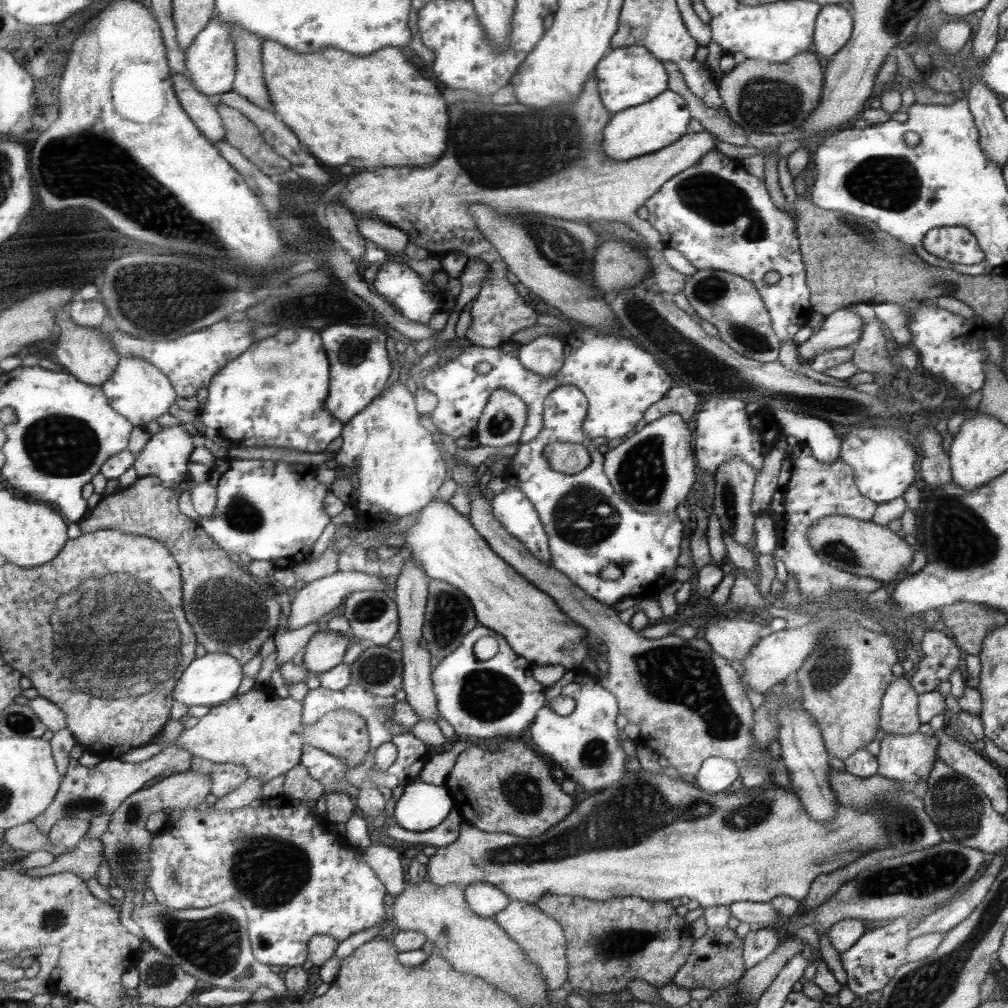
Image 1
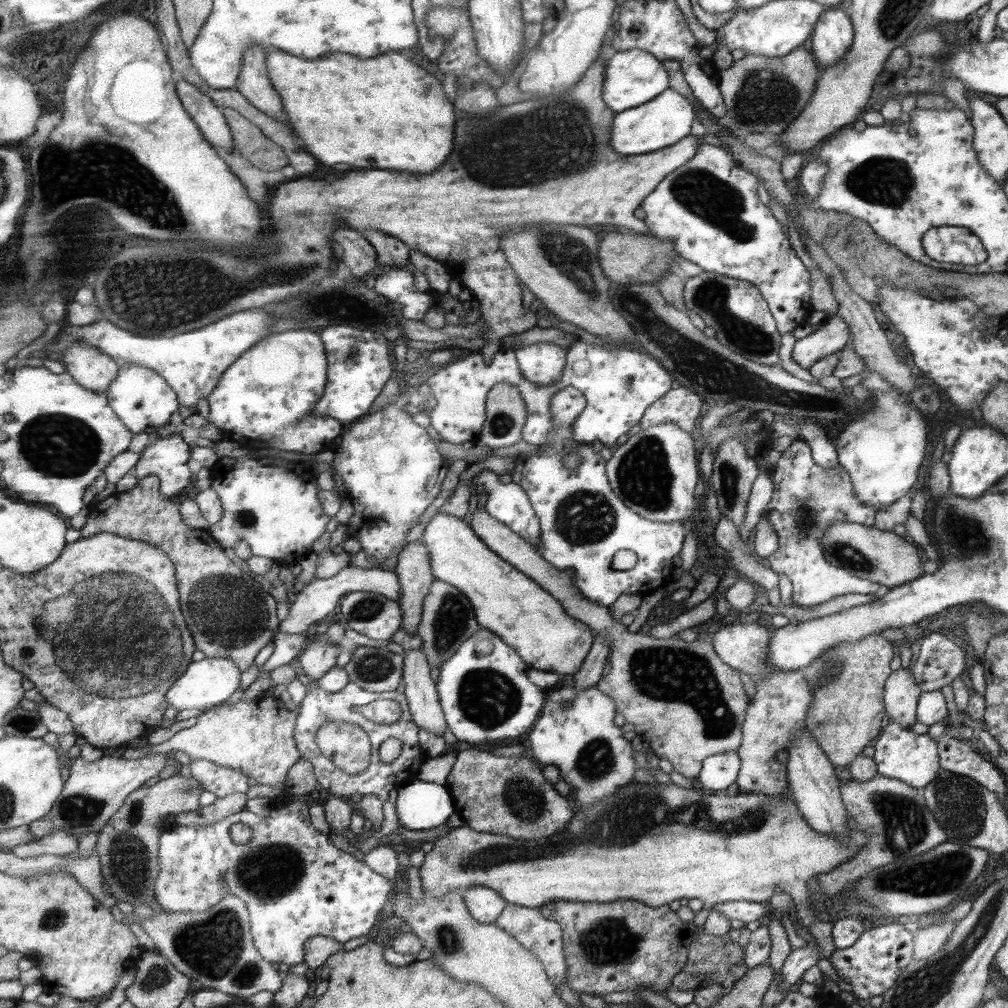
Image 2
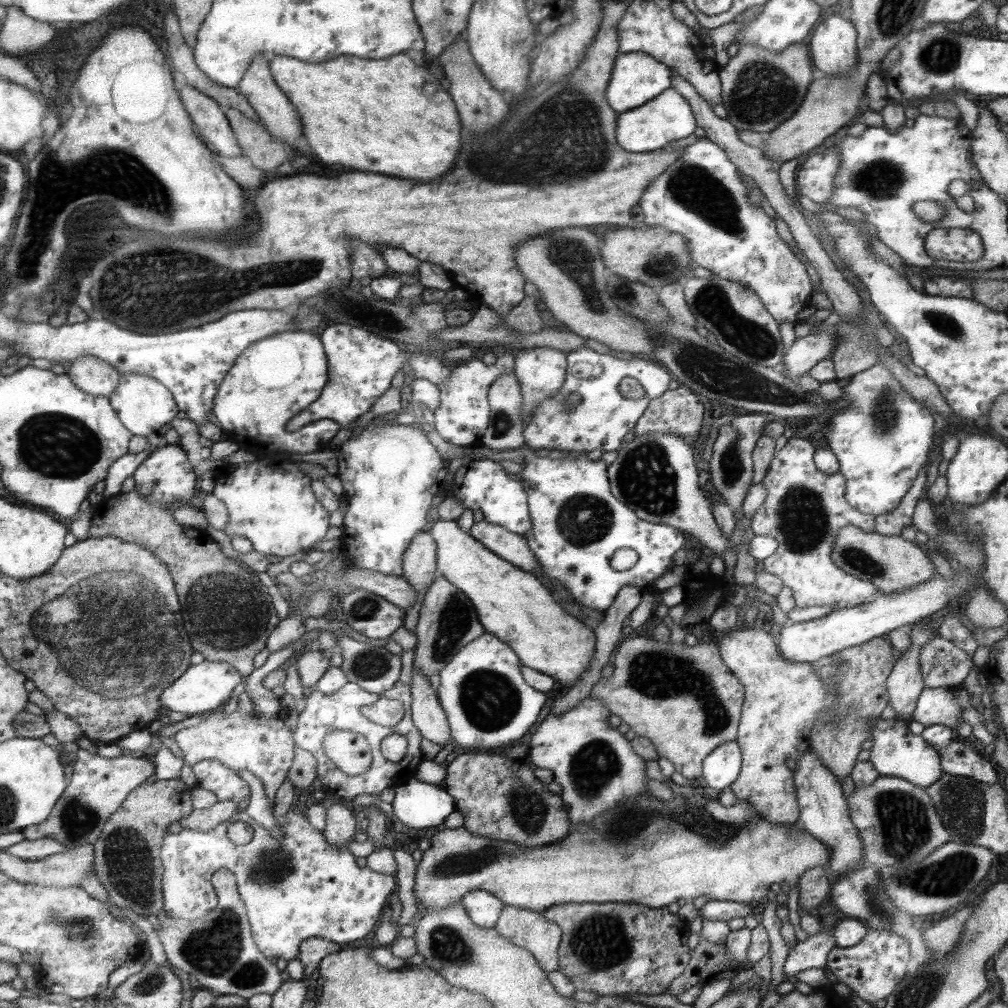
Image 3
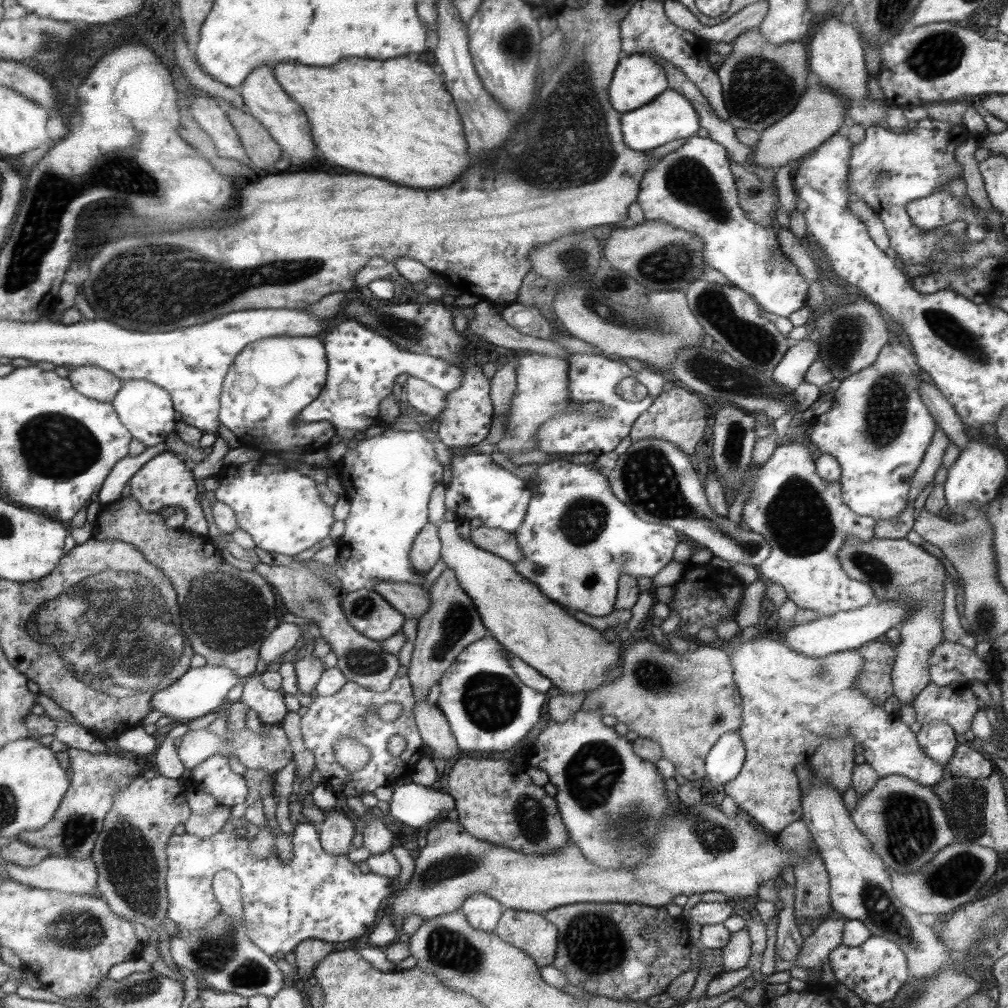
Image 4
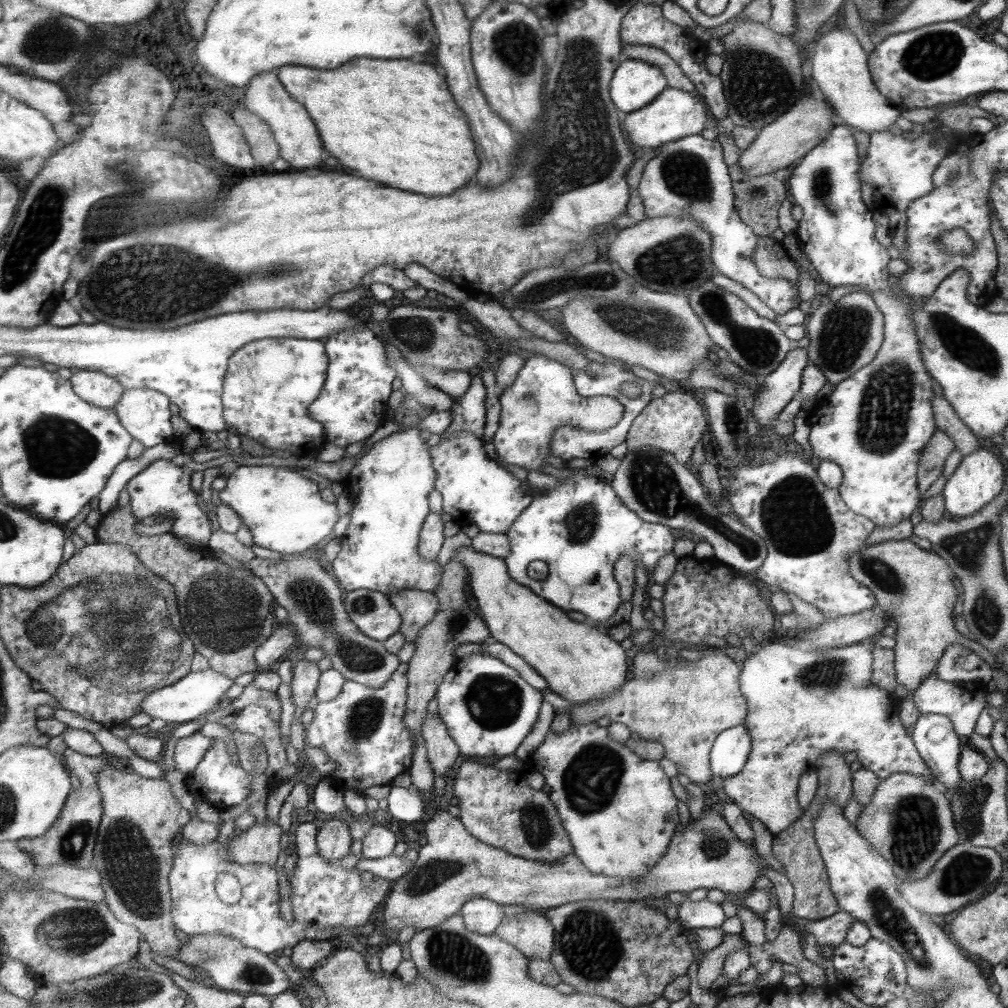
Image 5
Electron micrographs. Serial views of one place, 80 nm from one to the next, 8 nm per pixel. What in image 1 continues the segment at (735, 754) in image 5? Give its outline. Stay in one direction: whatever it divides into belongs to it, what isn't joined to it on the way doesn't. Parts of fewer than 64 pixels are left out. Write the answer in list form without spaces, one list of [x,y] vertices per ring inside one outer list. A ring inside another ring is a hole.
[[[709,757],[703,760],[691,782],[703,791],[718,793],[731,786],[738,778],[738,771],[734,762],[728,758]]]

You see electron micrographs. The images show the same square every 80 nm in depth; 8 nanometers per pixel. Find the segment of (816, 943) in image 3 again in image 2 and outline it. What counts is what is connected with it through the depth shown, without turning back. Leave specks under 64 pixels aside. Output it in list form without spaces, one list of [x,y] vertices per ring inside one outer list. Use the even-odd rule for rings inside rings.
[[[807,943],[803,948],[797,948],[797,950],[789,953],[781,967],[783,980],[778,989],[787,992],[791,984],[799,983],[801,974],[810,966],[815,966],[820,957],[823,956],[820,953],[820,948],[815,946],[815,943]]]

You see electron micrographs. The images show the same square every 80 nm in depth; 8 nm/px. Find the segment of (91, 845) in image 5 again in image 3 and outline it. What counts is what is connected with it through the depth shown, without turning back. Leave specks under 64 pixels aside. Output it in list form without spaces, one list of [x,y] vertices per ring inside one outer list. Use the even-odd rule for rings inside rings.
[[[79,748],[71,759],[72,775],[67,790],[63,792],[52,816],[45,823],[22,830],[27,840],[52,838],[68,846],[69,850],[84,844],[95,844],[104,832],[109,817],[117,812],[129,793],[156,772],[153,762],[147,761],[143,756],[133,757],[123,754],[117,758],[105,758],[99,756],[98,752]]]

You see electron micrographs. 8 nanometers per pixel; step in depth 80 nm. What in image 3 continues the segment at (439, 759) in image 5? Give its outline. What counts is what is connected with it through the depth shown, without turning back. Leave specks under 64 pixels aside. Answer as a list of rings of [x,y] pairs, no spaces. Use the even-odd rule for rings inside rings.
[[[411,668],[410,691],[412,694],[411,717],[417,730],[433,744],[443,746],[451,740],[446,716],[439,699],[431,689],[427,678]]]

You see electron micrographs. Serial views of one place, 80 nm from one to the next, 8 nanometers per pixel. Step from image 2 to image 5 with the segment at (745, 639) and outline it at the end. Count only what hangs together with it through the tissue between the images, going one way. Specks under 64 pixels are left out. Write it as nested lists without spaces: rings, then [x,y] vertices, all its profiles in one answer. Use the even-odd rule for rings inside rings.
[[[859,642],[818,651],[803,651],[793,643],[762,643],[755,644],[755,647],[753,653],[743,660],[739,680],[741,694],[747,702],[744,724],[750,736],[751,750],[741,770],[724,780],[723,789],[741,810],[751,814],[753,820],[759,820],[772,835],[787,829],[803,814],[796,799],[799,777],[815,768],[816,761],[829,750],[835,750],[837,754],[853,752],[862,768],[873,771],[880,780],[893,773],[909,773],[924,776],[935,784],[935,775],[924,759],[917,756],[915,743],[899,724],[899,700],[872,683],[870,646]]]

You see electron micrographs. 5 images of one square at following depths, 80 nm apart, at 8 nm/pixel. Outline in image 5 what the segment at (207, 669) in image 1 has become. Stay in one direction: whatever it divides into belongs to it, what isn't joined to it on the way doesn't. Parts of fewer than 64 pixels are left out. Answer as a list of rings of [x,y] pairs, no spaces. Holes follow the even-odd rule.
[[[210,669],[209,671],[191,672],[179,682],[157,690],[150,694],[142,704],[142,712],[147,713],[152,718],[159,718],[169,724],[169,726],[185,724],[197,720],[201,714],[207,713],[222,706],[226,699],[223,694],[233,686],[233,678],[221,674],[219,671]]]

